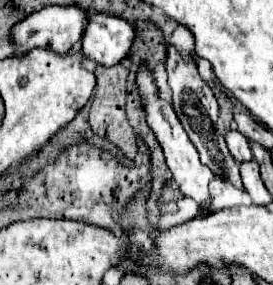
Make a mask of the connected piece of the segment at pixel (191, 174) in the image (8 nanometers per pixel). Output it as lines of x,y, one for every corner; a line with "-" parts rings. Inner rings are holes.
145,61
139,65
135,83
137,83
141,107
143,107
145,117
147,117
147,125
153,129
153,133
155,133
155,137
157,137
157,141
159,141
163,153
165,153
165,161
167,161
167,167
169,167
171,173
173,173
173,181
179,185
179,189
181,189
181,193
183,193
185,197
195,199
195,201
201,205
201,209
207,211
207,209
205,209
205,203
207,203
207,199
209,199
209,189
207,189
207,185
209,185
209,181
213,179
213,171
209,171
209,167
199,161
199,153
197,153
195,145
189,141
185,129
181,127
181,123
179,123
179,119
177,119
177,115
175,115
175,111
173,111
173,105
171,105
169,101
165,101
165,99
159,97
159,89
157,89
157,85
155,85
155,77
153,77
151,69
145,65

